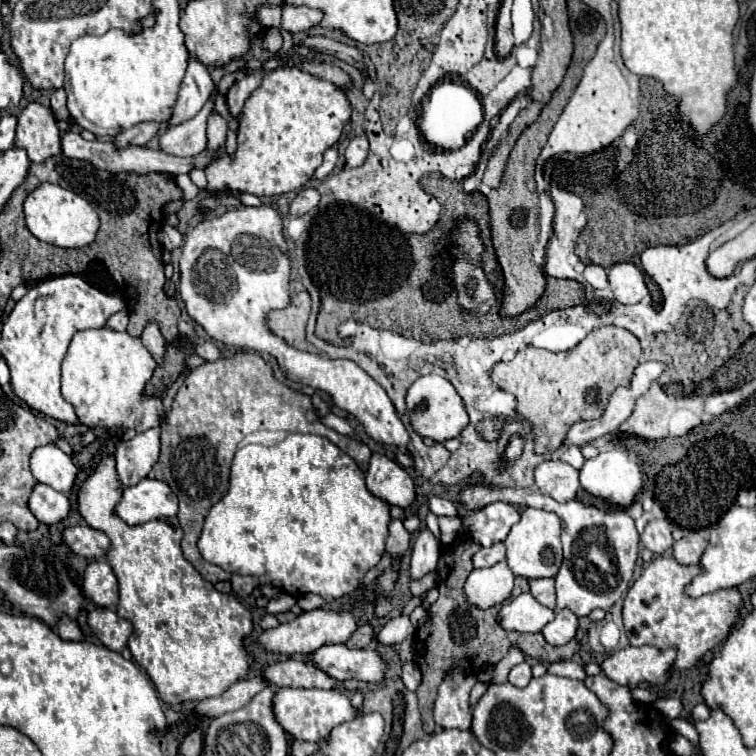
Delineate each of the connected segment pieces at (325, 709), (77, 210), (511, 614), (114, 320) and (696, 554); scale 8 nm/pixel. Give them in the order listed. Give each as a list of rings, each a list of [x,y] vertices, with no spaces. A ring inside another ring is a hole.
[[[284,687],[274,693],[272,699],[274,717],[282,725],[282,729],[298,739],[304,741],[318,741],[326,737],[334,727],[358,717],[360,713],[350,707],[350,699],[338,691],[338,689],[296,689],[296,687]]]
[[[42,183],[38,185],[24,201],[24,217],[30,233],[38,237],[44,243],[56,245],[56,247],[66,247],[66,249],[80,249],[86,247],[94,241],[100,219],[96,209],[80,195],[54,185],[54,183]]]
[[[522,593],[510,603],[502,605],[498,613],[498,625],[506,631],[538,633],[554,619],[554,611],[540,605],[530,593]]]
[[[122,309],[118,313],[114,313],[108,323],[106,323],[110,329],[116,329],[116,331],[126,331],[126,325],[128,325],[128,311]]]
[[[691,530],[686,537],[678,539],[672,547],[672,555],[682,565],[696,565],[706,543],[709,541],[709,532],[706,530]]]

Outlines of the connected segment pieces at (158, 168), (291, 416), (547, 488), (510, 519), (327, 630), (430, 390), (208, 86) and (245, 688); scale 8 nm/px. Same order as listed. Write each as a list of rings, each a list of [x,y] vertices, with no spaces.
[[[64,133],[62,135],[62,153],[72,159],[84,159],[90,161],[94,167],[110,173],[132,173],[132,175],[146,175],[146,173],[166,173],[166,175],[180,175],[188,173],[192,167],[206,167],[210,159],[214,157],[208,151],[202,151],[198,157],[174,157],[166,155],[160,147],[152,149],[148,145],[144,147],[122,147],[118,149],[112,141],[86,141],[78,133]]]
[[[238,353],[230,359],[196,367],[180,385],[174,403],[160,425],[160,459],[148,475],[150,479],[166,481],[180,499],[178,521],[184,529],[182,551],[190,563],[194,557],[200,557],[196,543],[200,539],[206,511],[218,503],[228,489],[230,463],[238,443],[258,429],[322,435],[348,453],[362,471],[368,469],[370,449],[364,443],[322,425],[310,397],[278,383],[260,355]]]
[[[558,459],[542,461],[534,469],[534,479],[536,479],[536,485],[540,487],[540,491],[544,495],[556,499],[558,503],[574,499],[576,491],[580,489],[578,471]]]
[[[490,503],[478,511],[472,511],[462,517],[468,539],[480,547],[492,547],[506,539],[514,523],[520,521],[520,513],[510,503]]]
[[[314,609],[298,615],[294,621],[278,625],[274,629],[262,631],[258,637],[258,645],[270,653],[296,655],[296,653],[312,653],[326,643],[346,643],[346,639],[354,633],[356,621],[348,611],[332,611],[332,609]]]
[[[424,375],[424,377],[416,379],[412,383],[412,387],[408,389],[406,403],[408,403],[408,411],[410,411],[410,419],[412,419],[414,429],[422,437],[428,437],[436,443],[458,437],[462,433],[462,429],[470,423],[464,403],[462,403],[462,397],[456,393],[454,385],[442,375]]]
[[[194,57],[188,59],[188,69],[178,93],[178,103],[174,107],[174,113],[168,121],[170,127],[176,127],[178,123],[184,123],[186,119],[192,119],[208,101],[208,97],[214,91],[214,83],[210,79],[208,69],[198,63]]]
[[[246,677],[246,679],[240,679],[230,689],[226,689],[222,695],[200,701],[196,705],[196,709],[194,709],[194,713],[206,715],[206,717],[218,717],[218,715],[224,715],[228,711],[242,709],[264,687],[266,687],[266,679],[264,677]]]

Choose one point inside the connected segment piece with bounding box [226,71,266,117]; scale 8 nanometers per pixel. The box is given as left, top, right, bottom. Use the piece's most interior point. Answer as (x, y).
(237, 94)

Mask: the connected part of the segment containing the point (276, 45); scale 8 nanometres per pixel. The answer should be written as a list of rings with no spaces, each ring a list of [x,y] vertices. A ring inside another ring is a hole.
[[[275,28],[267,29],[263,36],[263,48],[271,52],[276,52],[280,50],[282,46],[283,38],[280,31]]]

